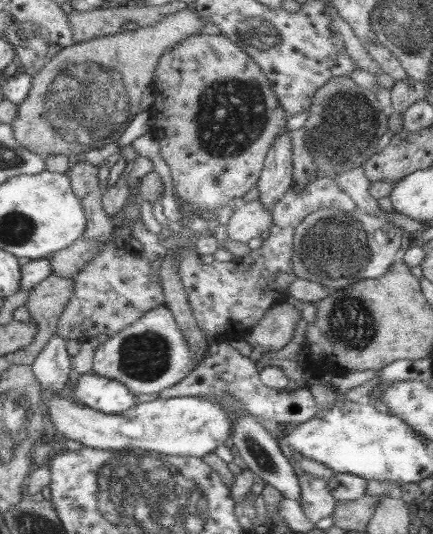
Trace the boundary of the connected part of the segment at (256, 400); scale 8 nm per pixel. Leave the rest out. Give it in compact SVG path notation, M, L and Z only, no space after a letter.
M221 344L217 354L206 355L204 359L182 381L172 387L163 389L159 397L203 396L214 398L221 393L233 395L248 413L254 417L273 419L281 426L285 424L304 423L312 419L319 410L309 387L289 389L272 389L259 378L260 367L247 354L244 346Z

